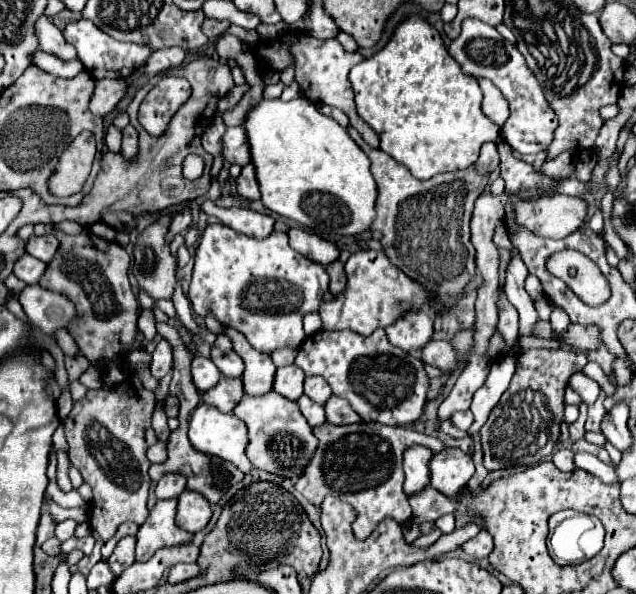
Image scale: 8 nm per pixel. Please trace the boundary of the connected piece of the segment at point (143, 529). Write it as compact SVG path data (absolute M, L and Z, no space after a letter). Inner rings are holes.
M176 498L170 500L158 500L156 506L150 510L148 520L140 526L136 534L136 560L148 560L152 552L164 546L174 546L174 544L186 544L192 540L192 534L178 528L174 524L176 516Z

